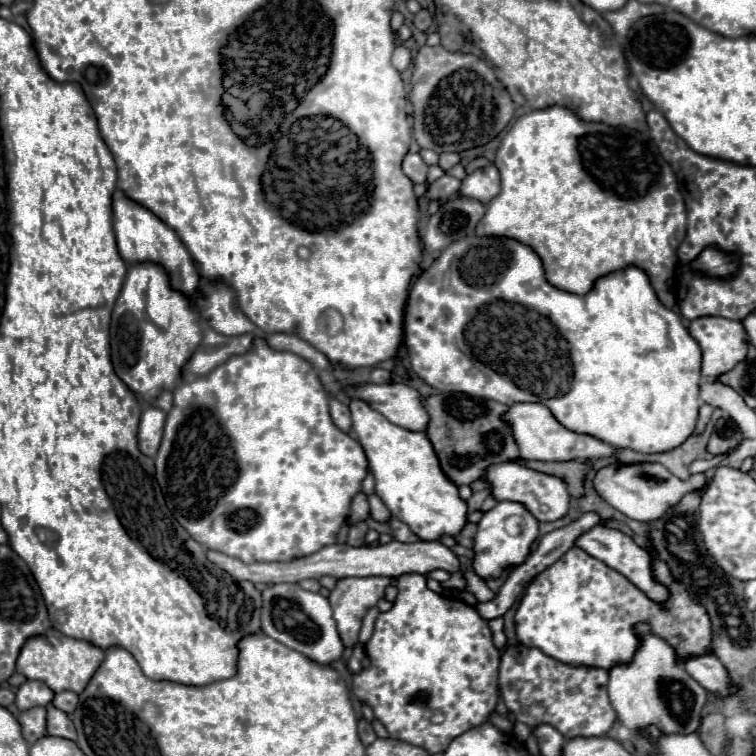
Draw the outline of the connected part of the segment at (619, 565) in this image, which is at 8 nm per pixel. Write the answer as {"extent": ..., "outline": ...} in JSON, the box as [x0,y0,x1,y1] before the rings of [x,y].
{"extent":[577,525,671,603],"outline":[[[595,525],[591,531],[583,533],[579,539],[577,539],[577,547],[581,547],[583,551],[587,551],[589,555],[597,557],[599,561],[603,561],[605,565],[609,565],[611,569],[619,571],[621,575],[625,575],[635,587],[639,587],[651,601],[655,603],[665,603],[671,593],[669,593],[669,587],[659,583],[655,577],[653,577],[653,559],[649,555],[647,549],[639,547],[629,535],[617,531],[617,529],[609,529],[605,525]]]}

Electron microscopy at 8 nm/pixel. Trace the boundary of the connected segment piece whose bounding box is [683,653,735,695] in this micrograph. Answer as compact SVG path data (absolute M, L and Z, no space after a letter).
M713 653L687 657L683 661L683 665L685 665L687 673L693 679L697 679L697 683L703 685L711 693L729 695L729 693L735 691L735 685L731 683L731 679L727 679L725 667L719 663L719 659Z

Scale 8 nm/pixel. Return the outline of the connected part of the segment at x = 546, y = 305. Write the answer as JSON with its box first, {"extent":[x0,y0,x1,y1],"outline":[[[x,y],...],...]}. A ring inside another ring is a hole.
{"extent":[405,235,701,453],"outline":[[[467,235],[467,237],[451,243],[433,261],[433,264],[415,279],[415,283],[409,291],[409,301],[407,301],[407,309],[405,309],[405,347],[407,347],[413,371],[439,391],[467,393],[467,395],[475,395],[475,397],[483,397],[483,399],[495,399],[505,405],[523,403],[523,401],[543,403],[545,407],[549,407],[549,411],[555,415],[555,419],[563,427],[567,427],[571,431],[593,435],[619,449],[629,447],[629,449],[635,449],[641,453],[663,453],[663,451],[671,451],[671,449],[679,447],[695,431],[697,411],[701,405],[701,399],[699,399],[701,349],[699,349],[697,341],[685,329],[681,315],[667,309],[657,299],[647,273],[635,265],[629,265],[625,269],[599,277],[587,295],[573,295],[573,293],[553,287],[545,279],[543,261],[529,245],[525,245],[517,239],[509,239],[509,237]],[[439,331],[445,333],[445,337],[449,337],[453,341],[453,345],[443,345],[443,335]]]}

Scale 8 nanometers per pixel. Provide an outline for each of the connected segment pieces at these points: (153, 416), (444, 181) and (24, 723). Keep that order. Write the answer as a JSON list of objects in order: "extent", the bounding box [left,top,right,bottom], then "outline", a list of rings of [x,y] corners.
[{"extent":[137,407,165,457],"outline":[[[147,407],[143,411],[137,433],[139,449],[143,451],[143,455],[153,457],[155,451],[159,449],[163,437],[163,419],[165,419],[165,411],[157,407]]]},{"extent":[427,173,461,199],"outline":[[[445,173],[445,175],[439,177],[435,183],[429,185],[427,197],[429,197],[429,199],[443,199],[443,197],[447,199],[447,197],[453,197],[453,195],[459,191],[459,187],[461,187],[461,181]]]},{"extent":[17,707,47,745],"outline":[[[45,707],[27,709],[17,717],[17,721],[21,725],[21,733],[29,745],[35,743],[35,739],[45,735],[45,717],[47,717]]]}]

